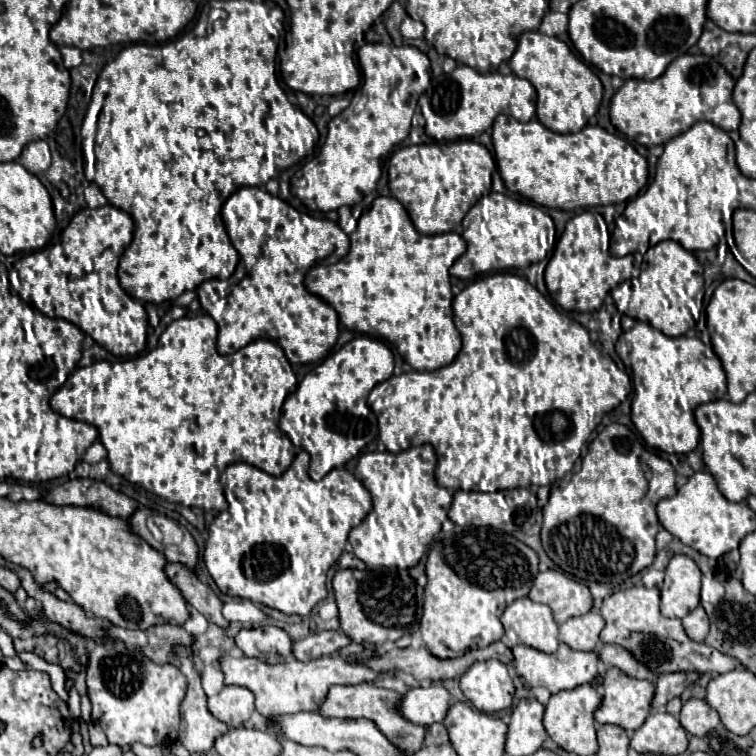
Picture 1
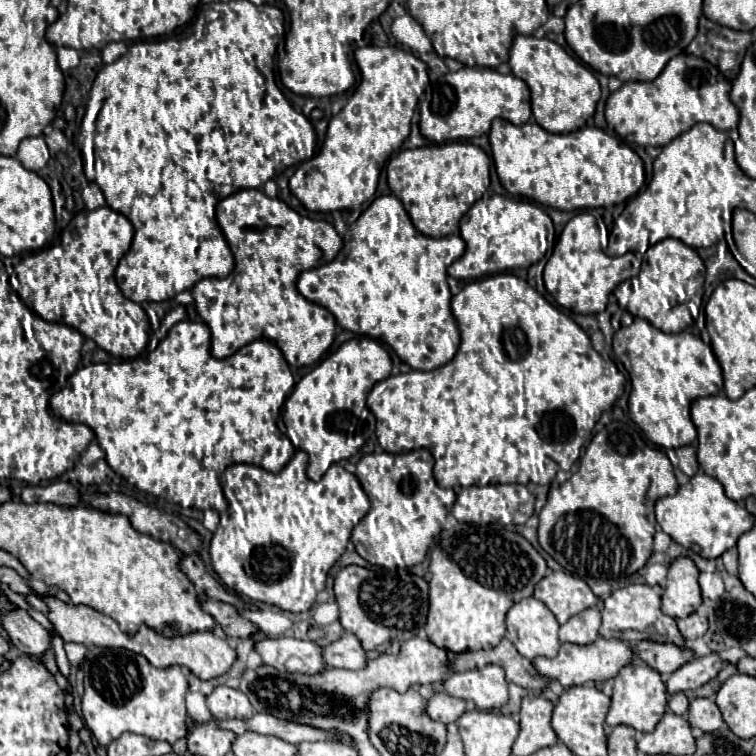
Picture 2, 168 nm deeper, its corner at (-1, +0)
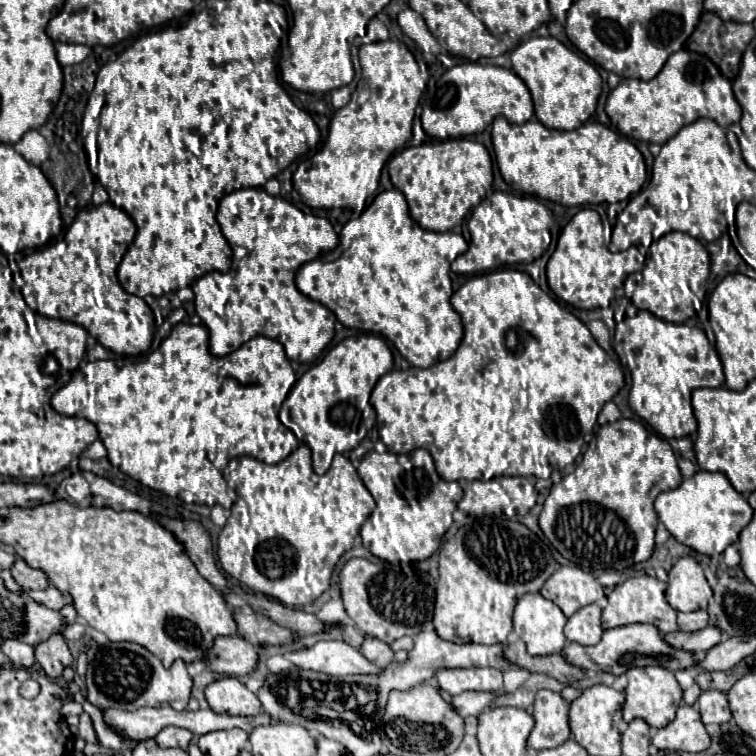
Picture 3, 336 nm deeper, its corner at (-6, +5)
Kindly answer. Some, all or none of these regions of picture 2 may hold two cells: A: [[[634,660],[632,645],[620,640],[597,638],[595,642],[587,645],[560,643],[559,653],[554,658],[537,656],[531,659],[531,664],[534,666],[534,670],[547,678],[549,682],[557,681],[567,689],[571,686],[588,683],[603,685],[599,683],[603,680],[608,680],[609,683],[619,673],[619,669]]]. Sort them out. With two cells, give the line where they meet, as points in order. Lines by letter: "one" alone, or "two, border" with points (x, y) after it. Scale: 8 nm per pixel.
A: one

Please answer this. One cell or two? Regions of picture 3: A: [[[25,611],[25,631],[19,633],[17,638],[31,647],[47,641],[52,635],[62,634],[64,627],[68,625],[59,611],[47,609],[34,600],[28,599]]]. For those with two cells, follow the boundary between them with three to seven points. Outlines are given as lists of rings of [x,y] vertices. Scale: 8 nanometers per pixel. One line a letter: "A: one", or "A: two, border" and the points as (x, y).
A: one

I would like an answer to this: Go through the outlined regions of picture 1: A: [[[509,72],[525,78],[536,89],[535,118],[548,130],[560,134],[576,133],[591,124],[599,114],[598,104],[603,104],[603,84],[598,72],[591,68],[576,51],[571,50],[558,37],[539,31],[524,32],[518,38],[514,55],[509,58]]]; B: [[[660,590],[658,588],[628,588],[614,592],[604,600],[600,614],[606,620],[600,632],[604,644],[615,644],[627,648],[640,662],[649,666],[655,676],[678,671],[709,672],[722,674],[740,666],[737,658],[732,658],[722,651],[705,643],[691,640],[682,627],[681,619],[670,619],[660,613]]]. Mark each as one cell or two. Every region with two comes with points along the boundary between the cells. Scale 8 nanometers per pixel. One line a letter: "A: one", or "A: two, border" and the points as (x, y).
A: one
B: one

